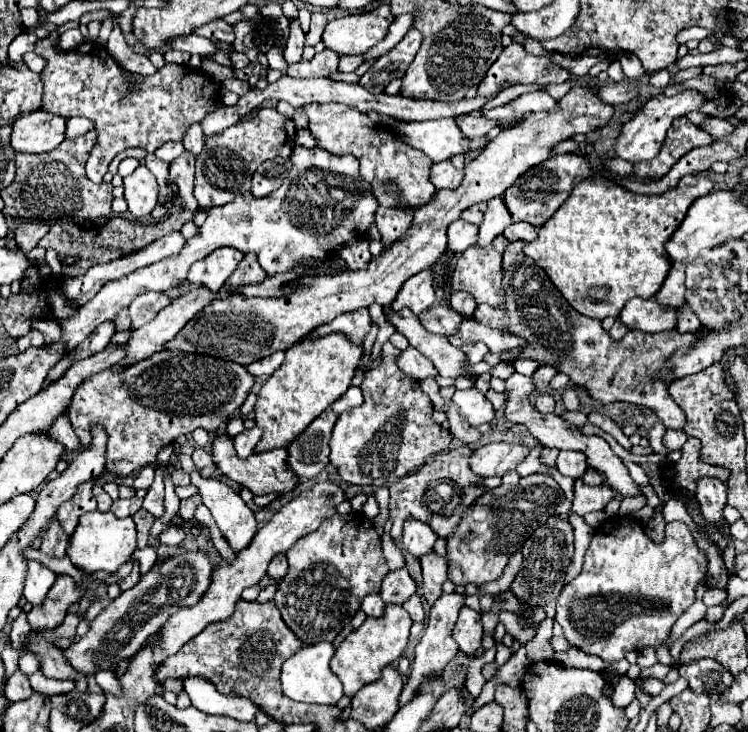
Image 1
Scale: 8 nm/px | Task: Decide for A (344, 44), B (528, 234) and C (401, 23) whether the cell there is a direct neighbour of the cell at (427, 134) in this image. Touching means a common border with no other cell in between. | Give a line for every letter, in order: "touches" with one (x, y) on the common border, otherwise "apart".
A: apart
B: apart
C: apart

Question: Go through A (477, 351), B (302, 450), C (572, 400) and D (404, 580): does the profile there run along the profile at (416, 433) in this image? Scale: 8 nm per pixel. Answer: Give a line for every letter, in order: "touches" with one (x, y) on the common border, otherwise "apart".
A: apart
B: touches (336, 421)
C: apart
D: apart

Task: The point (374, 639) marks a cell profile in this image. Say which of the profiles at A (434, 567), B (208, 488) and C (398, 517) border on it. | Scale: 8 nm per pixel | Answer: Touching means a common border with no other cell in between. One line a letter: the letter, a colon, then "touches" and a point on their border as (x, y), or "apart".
A: apart
B: apart
C: apart

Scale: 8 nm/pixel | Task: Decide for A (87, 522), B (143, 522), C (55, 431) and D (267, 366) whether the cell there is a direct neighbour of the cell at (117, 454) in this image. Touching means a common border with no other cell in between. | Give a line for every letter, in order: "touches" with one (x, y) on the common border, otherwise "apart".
A: apart
B: apart
C: touches (74, 430)
D: touches (249, 372)

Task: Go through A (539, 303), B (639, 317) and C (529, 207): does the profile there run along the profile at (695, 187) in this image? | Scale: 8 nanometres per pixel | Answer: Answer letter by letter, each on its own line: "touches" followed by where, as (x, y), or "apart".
A: touches (556, 287)
B: touches (631, 298)
C: touches (566, 199)

